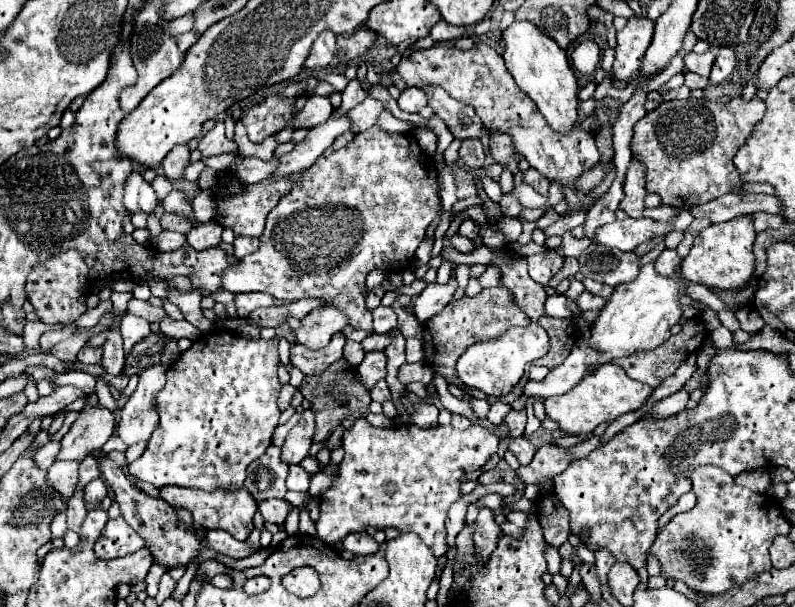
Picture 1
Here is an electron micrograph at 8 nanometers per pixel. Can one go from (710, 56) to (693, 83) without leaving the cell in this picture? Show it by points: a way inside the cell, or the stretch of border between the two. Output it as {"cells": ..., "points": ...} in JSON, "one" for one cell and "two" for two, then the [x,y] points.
{"cells":"two","points":[[687,70],[697,73],[698,75],[704,77],[709,77]]}

